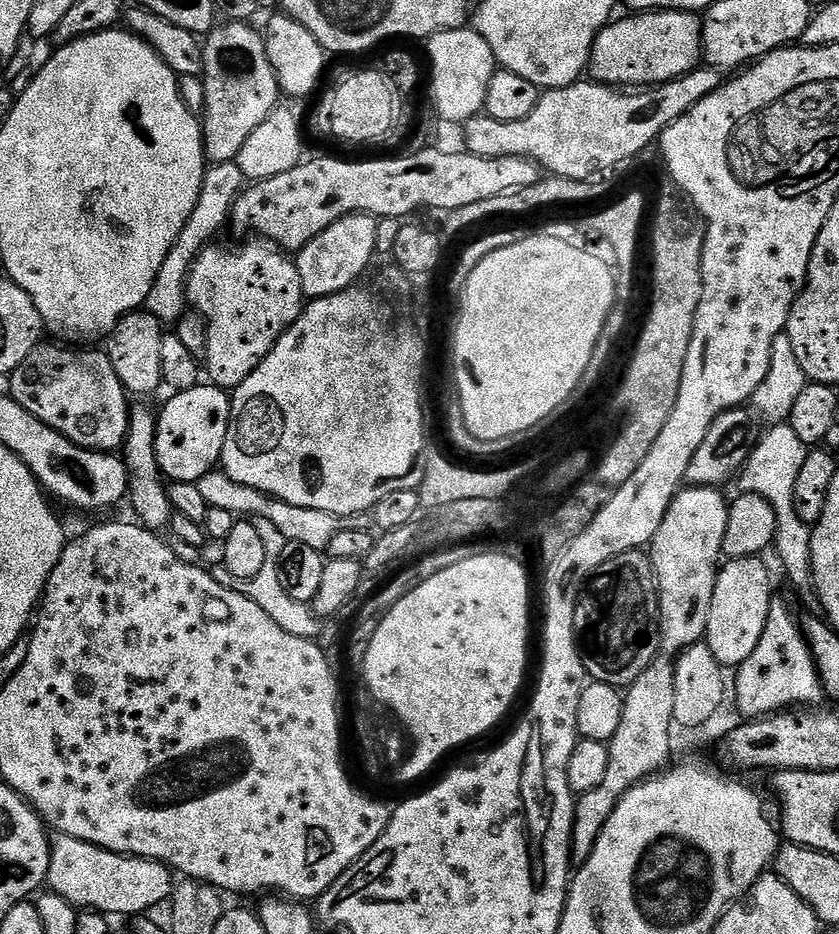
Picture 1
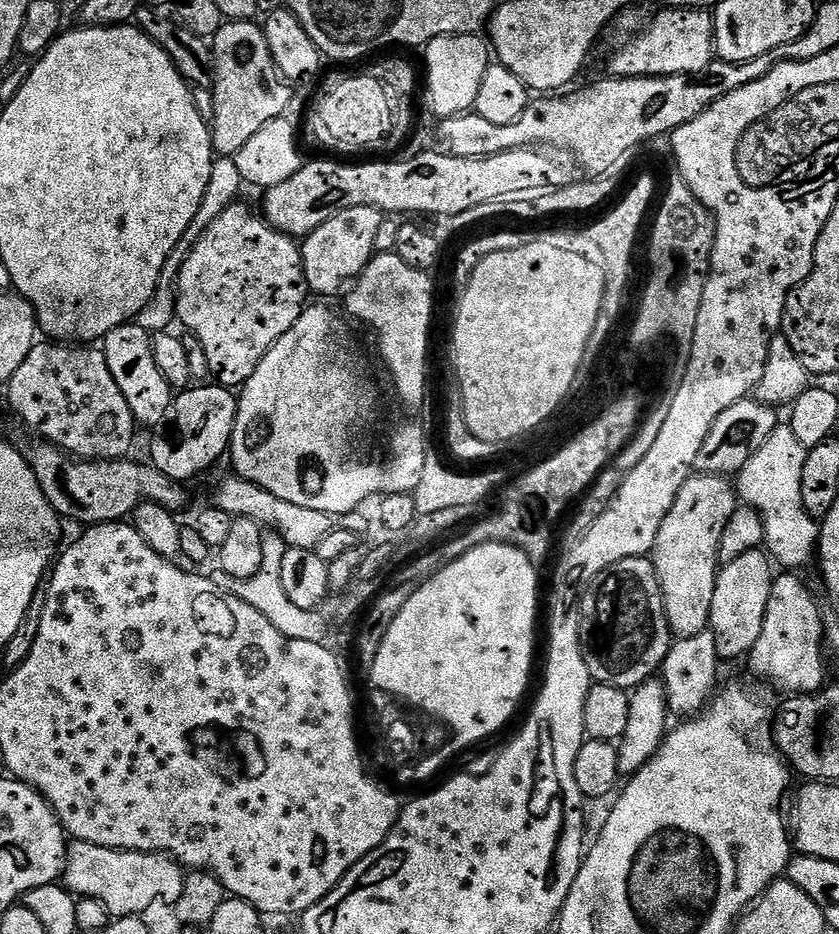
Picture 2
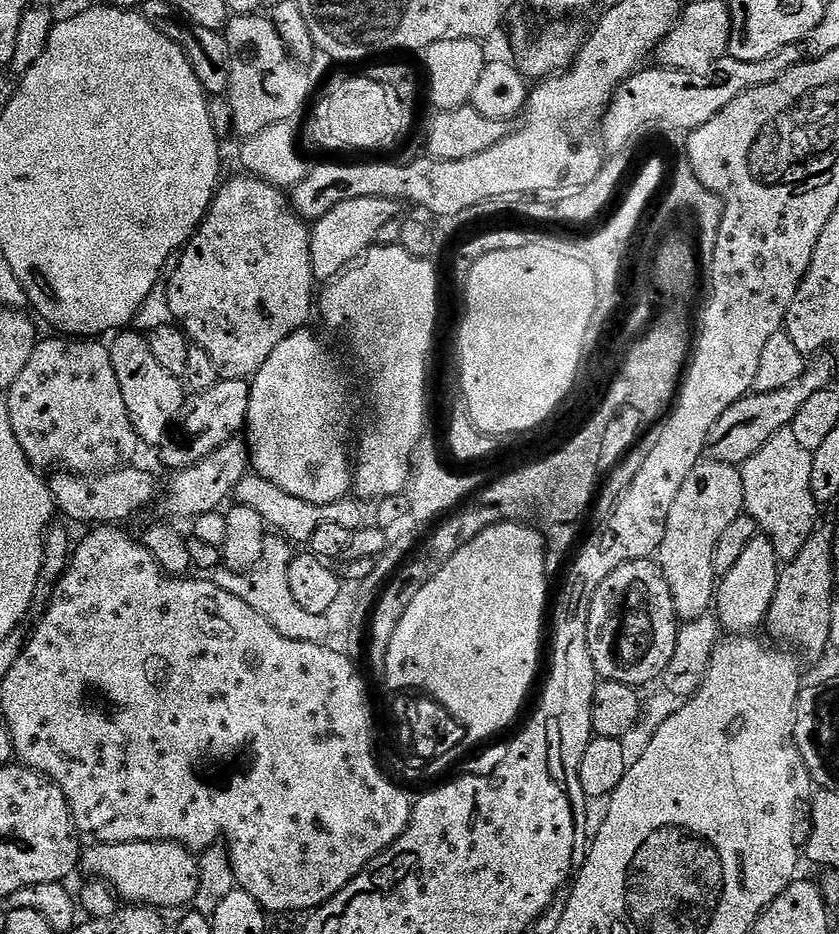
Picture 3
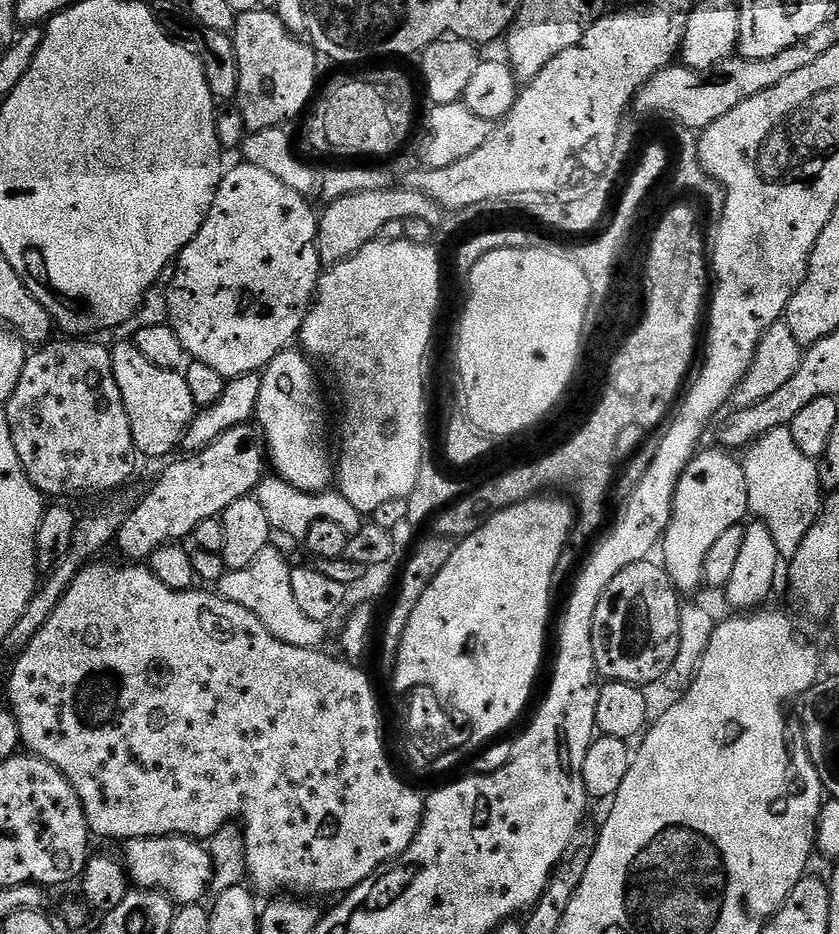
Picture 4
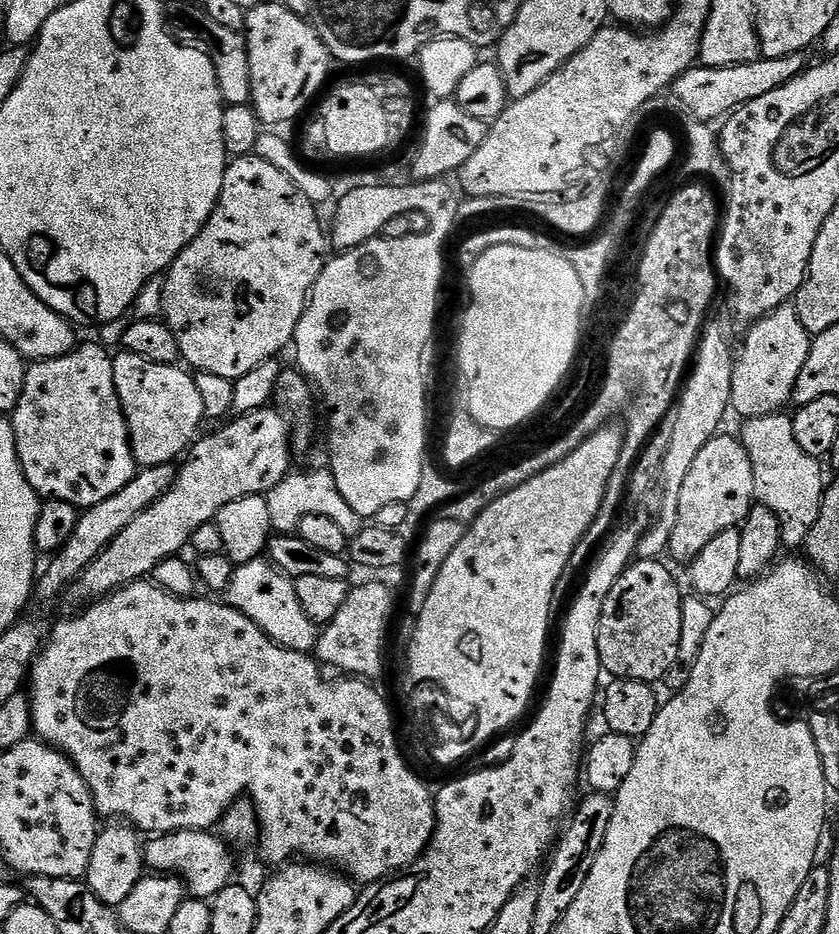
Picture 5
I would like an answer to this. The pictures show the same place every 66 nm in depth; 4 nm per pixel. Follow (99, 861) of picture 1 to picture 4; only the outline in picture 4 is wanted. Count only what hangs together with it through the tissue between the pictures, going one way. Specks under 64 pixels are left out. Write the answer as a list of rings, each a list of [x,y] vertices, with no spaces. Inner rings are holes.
[[[151,836],[150,838],[138,838],[137,840],[129,840],[123,845],[124,852],[128,855],[128,860],[126,859],[128,873],[128,879],[137,889],[140,890],[155,890],[157,892],[163,892],[165,896],[172,897],[173,901],[177,905],[183,906],[186,904],[199,904],[205,898],[204,895],[209,895],[212,886],[212,859],[208,853],[207,847],[199,839],[190,836]]]

